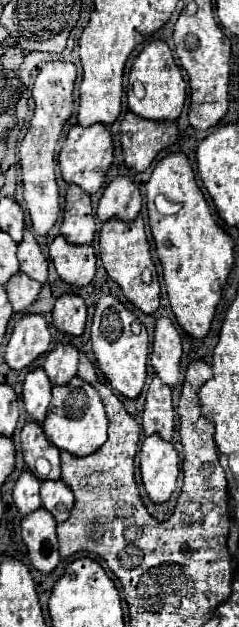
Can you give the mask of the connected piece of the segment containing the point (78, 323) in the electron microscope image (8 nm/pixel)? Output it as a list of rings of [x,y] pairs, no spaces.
[[[63,294],[53,308],[53,324],[67,334],[83,334],[87,320],[87,304],[79,294]]]

